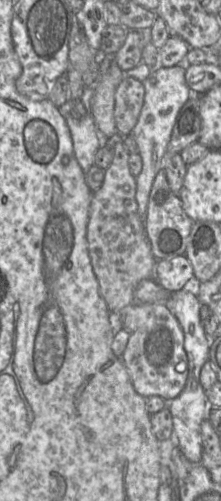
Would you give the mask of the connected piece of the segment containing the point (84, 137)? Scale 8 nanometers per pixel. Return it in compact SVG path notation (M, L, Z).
M85 87L81 101L85 107L86 115L77 120L73 117L65 117L70 129L75 157L85 174L95 164L96 152L104 147L108 141L97 128L92 116L91 100L94 95L94 87Z

